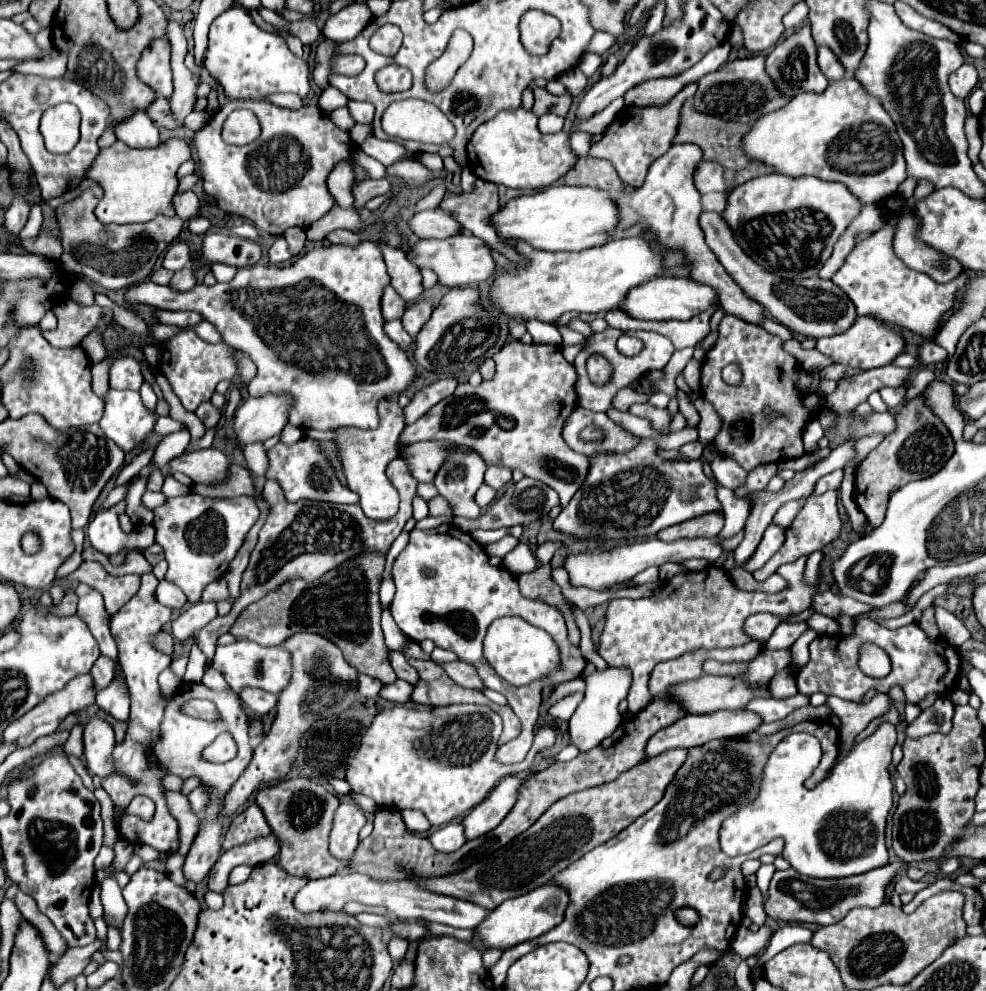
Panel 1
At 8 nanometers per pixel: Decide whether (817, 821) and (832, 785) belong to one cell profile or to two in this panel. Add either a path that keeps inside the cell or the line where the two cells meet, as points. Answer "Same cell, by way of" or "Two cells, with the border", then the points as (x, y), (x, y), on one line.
Same cell, by way of (828, 803)

